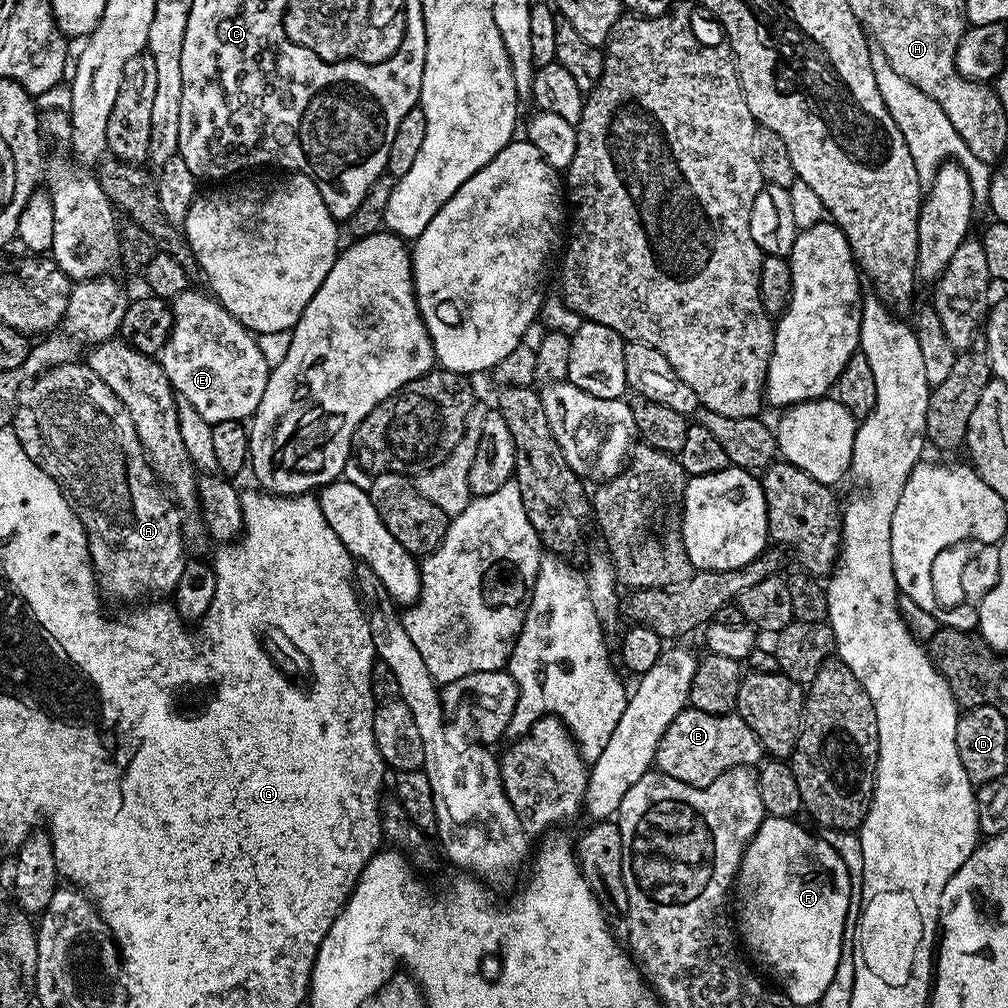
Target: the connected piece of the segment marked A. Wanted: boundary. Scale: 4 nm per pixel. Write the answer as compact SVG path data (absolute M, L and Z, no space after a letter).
M80 363L49 368L35 377L29 388L28 385L21 387L10 427L30 462L56 480L76 509L76 516L84 523L84 532L88 535L88 559L95 579L100 579L99 591L107 599L109 596L112 600L136 600L132 602L155 597L152 596L155 592L172 594L186 563L181 509L162 487L156 469L148 461L148 453L138 438L138 430L134 430L134 422L126 406L122 406L114 390L110 390L110 386L94 374L91 366Z

